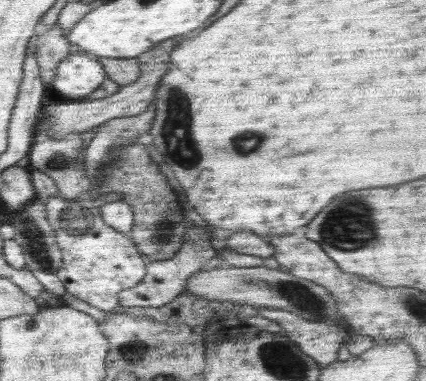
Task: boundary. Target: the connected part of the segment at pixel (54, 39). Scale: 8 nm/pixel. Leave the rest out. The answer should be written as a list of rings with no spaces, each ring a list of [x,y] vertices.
[[[61,27],[52,28],[40,35],[37,39],[35,51],[39,77],[44,85],[51,86],[55,79],[57,63],[63,61],[72,51],[72,46],[67,43]]]

